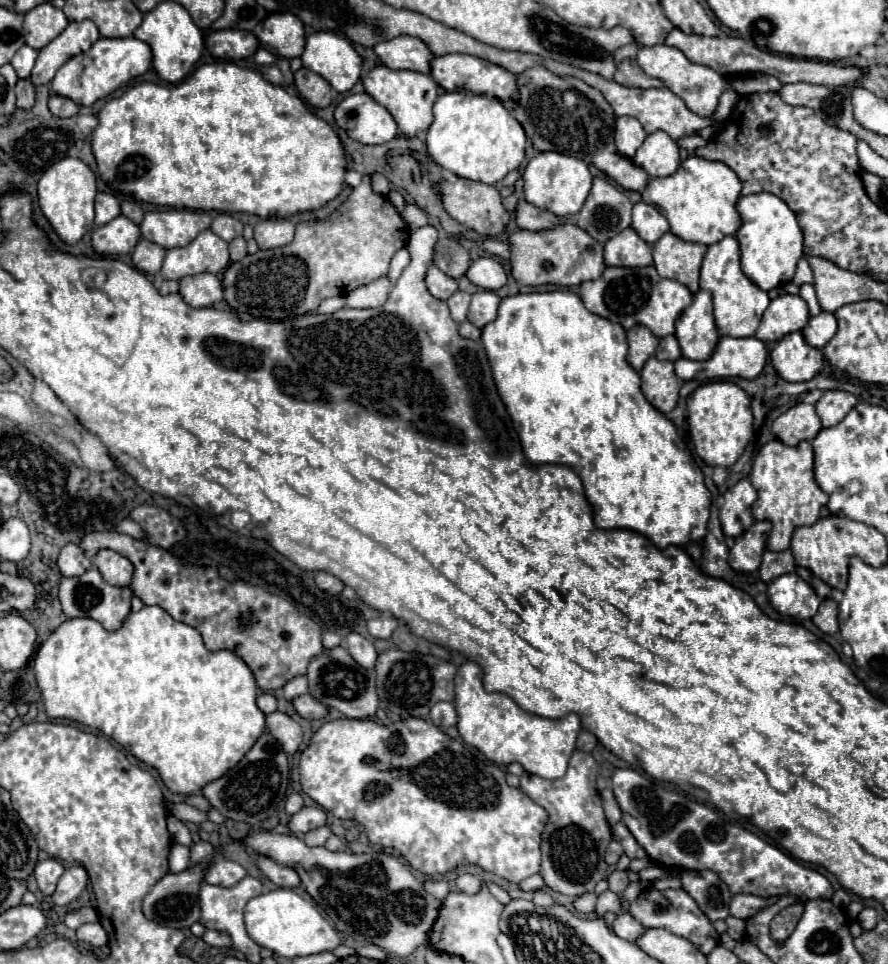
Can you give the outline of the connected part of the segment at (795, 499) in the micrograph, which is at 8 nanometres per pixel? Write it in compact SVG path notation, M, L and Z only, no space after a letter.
M778 440L764 444L754 458L750 482L758 492L752 506L752 516L756 520L770 520L772 532L768 536L768 550L780 552L790 546L792 532L798 526L810 526L820 518L820 508L828 502L828 496L814 482L814 452L810 442L800 442L798 446L786 446Z

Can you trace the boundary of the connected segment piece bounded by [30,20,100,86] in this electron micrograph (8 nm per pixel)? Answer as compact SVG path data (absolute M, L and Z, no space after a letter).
M90 20L82 22L70 22L68 28L56 36L48 46L44 46L36 58L34 70L30 80L40 86L40 84L50 84L54 78L56 70L70 60L72 56L90 50L90 46L100 38L98 28Z

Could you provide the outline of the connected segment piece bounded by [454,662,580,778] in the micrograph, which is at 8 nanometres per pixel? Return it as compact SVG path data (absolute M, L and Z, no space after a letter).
M466 662L458 668L456 678L456 714L458 732L464 742L478 748L488 760L498 766L518 762L526 772L542 778L562 778L568 768L568 760L576 748L580 732L578 714L568 714L558 720L542 718L522 710L510 696L502 692L486 692L482 688L482 668L476 662Z

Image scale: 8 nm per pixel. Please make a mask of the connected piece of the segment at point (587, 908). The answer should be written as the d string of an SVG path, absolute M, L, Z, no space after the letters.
M584 892L582 896L578 896L578 898L574 900L576 912L580 912L580 914L590 914L590 912L594 912L596 898L598 898L596 892Z

